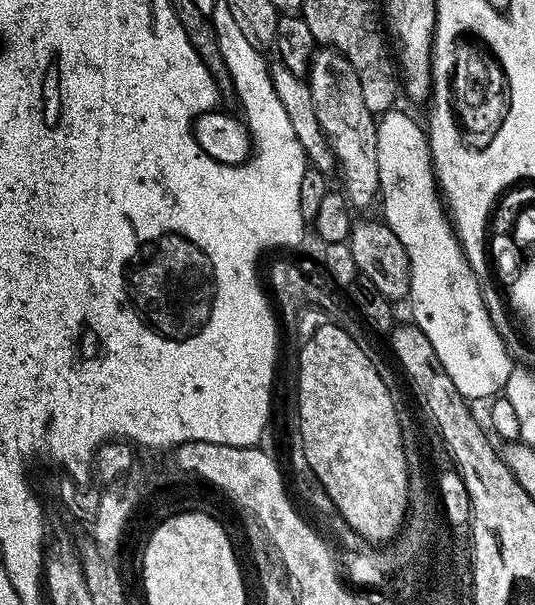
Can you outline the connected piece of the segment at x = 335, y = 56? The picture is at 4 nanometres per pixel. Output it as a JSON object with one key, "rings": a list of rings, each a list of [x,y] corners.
{"rings":[[[319,47],[311,61],[305,78],[313,95],[313,107],[317,123],[329,143],[337,162],[338,172],[343,172],[342,192],[350,208],[367,209],[379,196],[379,126],[376,114],[365,107],[365,95],[361,95],[361,79],[345,55],[333,48]]]}

